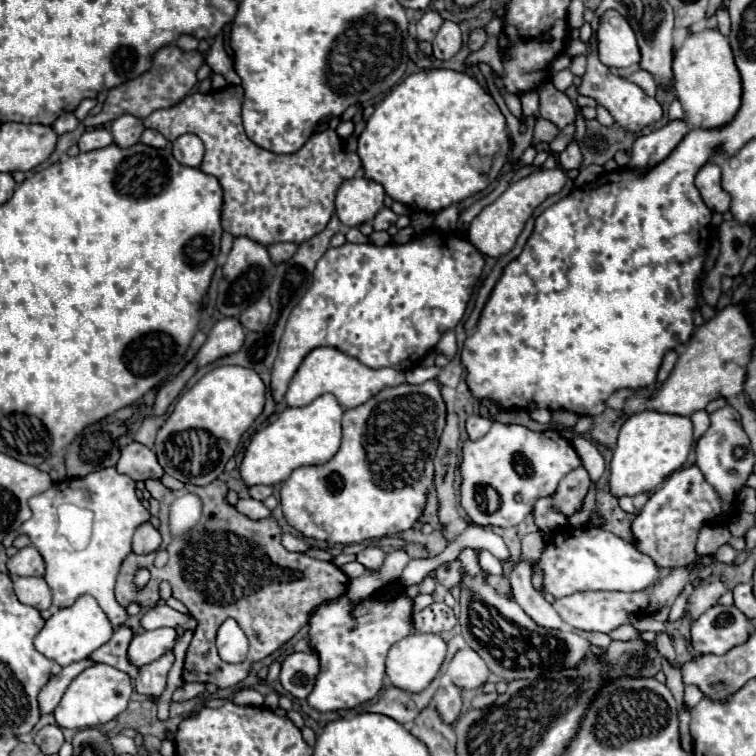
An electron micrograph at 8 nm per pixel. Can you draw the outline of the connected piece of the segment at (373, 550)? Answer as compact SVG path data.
M370 546L370 548L364 548L362 552L356 554L356 560L368 568L368 570L374 570L374 568L380 568L382 566L382 560L384 560L384 552L376 546Z

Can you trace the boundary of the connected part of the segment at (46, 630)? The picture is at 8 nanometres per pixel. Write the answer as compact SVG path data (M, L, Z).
M80 596L72 606L56 610L46 620L44 628L34 638L34 646L46 658L58 662L60 666L68 666L72 662L84 660L94 650L104 646L112 638L112 634L114 634L114 628L110 620L106 618L106 614L102 612L102 608L98 606L98 602L92 596Z

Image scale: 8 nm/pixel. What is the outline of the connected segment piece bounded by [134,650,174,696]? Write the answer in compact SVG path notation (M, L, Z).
M170 650L168 654L162 654L158 660L142 666L138 678L134 680L136 692L144 696L160 696L166 688L166 676L172 664L174 664L174 652Z

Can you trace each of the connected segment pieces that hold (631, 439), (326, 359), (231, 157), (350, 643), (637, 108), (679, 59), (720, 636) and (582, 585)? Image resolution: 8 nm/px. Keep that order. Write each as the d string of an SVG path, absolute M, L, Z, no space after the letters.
M644 410L632 414L620 428L618 442L610 460L610 492L614 498L636 496L658 488L668 474L678 470L694 444L692 422L686 416L664 414L656 410Z
M320 346L320 348L314 348L302 360L302 364L298 366L296 374L292 376L292 380L288 384L288 392L286 392L284 400L288 406L306 406L312 400L316 400L318 396L330 392L336 396L336 400L342 404L342 408L356 408L360 404L364 404L370 396L380 392L384 386L398 386L402 382L406 382L406 378L404 378L404 372L400 372L400 370L368 368L366 364L344 354L338 348Z
M226 86L224 92L218 94L190 94L180 104L162 108L152 112L144 126L158 130L166 140L176 140L182 134L198 134L198 138L206 146L204 164L200 170L218 178L224 190L224 204L222 204L222 228L232 236L248 236L264 246L274 242L304 242L314 234L322 232L334 212L334 196L338 186L352 178L360 170L360 158L356 152L346 154L342 142L334 130L316 132L298 152L294 154L274 154L260 146L256 146L244 132L242 118L242 88L240 86Z
M396 582L384 588L384 598L370 596L352 602L348 594L316 606L308 620L308 646L320 660L320 672L308 704L318 712L336 712L356 708L372 700L384 682L384 660L394 642L414 630L412 598L396 588Z
M596 32L592 33L590 43L591 46L586 56L586 72L582 77L581 85L577 89L578 94L580 94L580 96L590 96L590 98L598 100L598 104L602 104L602 106L612 114L612 118L614 118L620 126L628 128L630 132L638 132L638 130L642 130L644 126L654 124L656 120L660 120L662 108L660 108L660 104L658 104L654 98L650 98L648 94L644 94L642 88L636 86L634 82L630 82L630 80L626 80L626 78L620 78L620 76L614 76L614 74L608 70L608 66L604 66L604 64L598 60Z
M718 28L690 32L684 44L674 52L672 60L674 90L686 110L686 118L696 128L720 128L734 118L740 108L740 74L734 66L734 56L728 38Z
M712 606L692 622L690 642L698 654L724 654L742 644L750 630L750 620L736 606Z
M570 526L558 532L554 540L548 540L544 554L540 554L540 560L534 564L534 568L542 572L542 590L554 598L564 598L588 590L636 592L658 584L662 578L650 556L638 552L632 542L596 526Z

